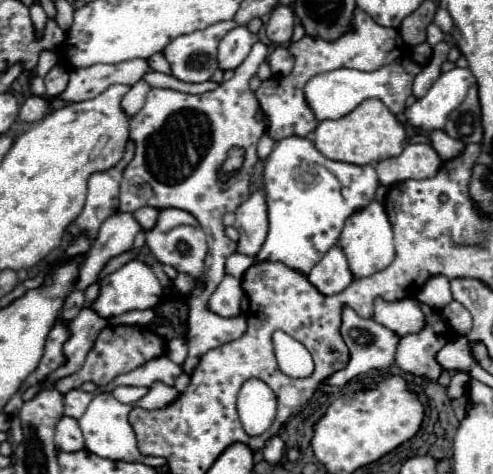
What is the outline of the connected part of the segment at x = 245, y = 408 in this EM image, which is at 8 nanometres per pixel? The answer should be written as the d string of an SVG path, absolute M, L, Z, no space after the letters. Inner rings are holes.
M247 380L241 386L237 410L245 432L249 436L259 436L275 420L277 398L263 380Z

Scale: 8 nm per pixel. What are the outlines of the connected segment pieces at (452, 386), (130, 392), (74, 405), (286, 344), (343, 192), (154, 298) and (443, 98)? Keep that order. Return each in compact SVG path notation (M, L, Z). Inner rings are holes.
M465 370L455 372L453 378L451 378L451 382L449 382L449 386L447 386L447 396L449 396L451 400L461 398L461 396L465 394L465 386L467 386L469 380L471 380L471 374L469 374L469 372L465 372Z
M119 386L113 390L113 396L123 404L135 404L141 396L145 396L147 388L131 388L131 386Z
M69 390L65 394L65 416L71 418L81 418L89 402L95 398L95 394L83 392L83 390Z
M279 332L277 338L272 336L273 344L275 344L275 356L279 362L279 368L291 376L291 378L305 378L311 374L313 368L313 360L307 352L307 348L293 340L289 334Z
M291 136L291 138L279 140L273 152L269 154L267 162L264 162L262 187L267 196L269 228L263 248L257 254L257 260L283 262L285 266L301 274L309 274L313 264L317 264L317 260L321 260L321 256L331 246L337 244L345 220L353 212L363 210L365 206L369 206L369 202L375 200L379 180L371 164L357 166L357 164L345 164L345 162L333 162L325 158L309 138Z
M131 260L123 268L119 268L117 272L113 272L101 280L101 292L99 292L99 298L95 300L93 308L97 310L99 316L111 318L111 316L119 316L121 312L129 312L129 310L155 308L161 300L163 300L163 288L161 288L159 280L155 278L153 270L147 264L143 264L141 260Z
M453 68L449 72L443 72L437 82L429 88L429 92L421 98L421 100L415 100L407 110L405 110L405 116L407 116L407 122L417 128L417 130L425 130L425 132L431 132L431 130L443 130L445 128L445 122L447 122L447 116L465 100L467 96L467 90L469 86L475 82L475 76L471 74L469 68Z

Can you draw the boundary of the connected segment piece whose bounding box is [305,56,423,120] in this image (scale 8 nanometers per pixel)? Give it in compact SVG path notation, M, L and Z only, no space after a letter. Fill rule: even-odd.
M403 56L403 60L395 60L379 70L373 72L361 72L351 68L339 68L331 72L323 72L313 76L305 84L305 96L309 100L309 106L313 108L317 120L337 120L355 110L363 100L377 98L381 100L393 114L401 114L405 110L407 98L411 96L411 86L415 76L421 72L421 64L413 62L411 56Z

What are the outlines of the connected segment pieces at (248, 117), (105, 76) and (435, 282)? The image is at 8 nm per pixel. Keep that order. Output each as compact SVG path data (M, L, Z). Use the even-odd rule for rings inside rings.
M255 42L249 56L235 68L231 80L221 82L215 90L205 94L183 94L177 90L151 88L145 106L131 118L131 140L135 142L135 158L125 168L121 182L119 210L135 212L143 206L159 210L179 208L197 218L207 242L209 254L205 260L205 272L197 278L193 292L187 296L187 344L189 356L183 364L183 372L191 374L199 358L227 342L241 338L247 330L245 318L221 318L209 310L209 298L225 276L225 260L237 250L237 244L225 236L221 222L225 212L233 212L249 194L251 170L257 164L257 142L267 130L267 118L249 88L249 78L255 76L259 64L267 58L269 46ZM231 148L245 152L245 162L233 172L229 180L219 178L219 166L225 162Z
M127 60L121 64L95 64L81 70L71 70L67 88L59 94L61 100L81 102L95 98L113 84L137 84L147 72L153 72L147 60Z
M447 276L429 278L425 288L421 288L421 292L417 294L417 300L421 300L423 304L427 304L427 306L431 306L435 310L445 308L453 300L451 288L449 288L449 278Z

